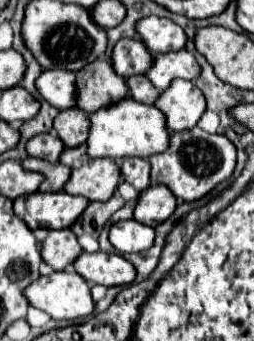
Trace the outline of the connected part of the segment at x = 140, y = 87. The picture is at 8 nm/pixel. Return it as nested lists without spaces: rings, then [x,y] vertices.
[[[145,75],[129,77],[127,87],[129,87],[131,97],[139,103],[151,103],[153,105],[153,101],[159,97],[159,91],[153,87],[153,83]]]

